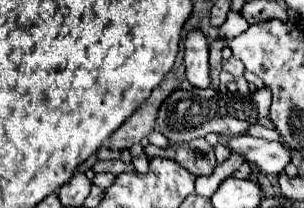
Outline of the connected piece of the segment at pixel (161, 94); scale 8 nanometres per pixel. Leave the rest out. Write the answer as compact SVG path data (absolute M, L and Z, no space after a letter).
M164 79L154 93L150 93L150 97L136 109L136 113L132 117L128 117L120 129L116 129L110 139L108 139L108 149L110 151L122 151L122 149L130 149L134 143L140 143L142 137L146 137L152 129L154 129L154 117L158 113L158 105L170 95L170 91L174 91L178 87L176 79Z

